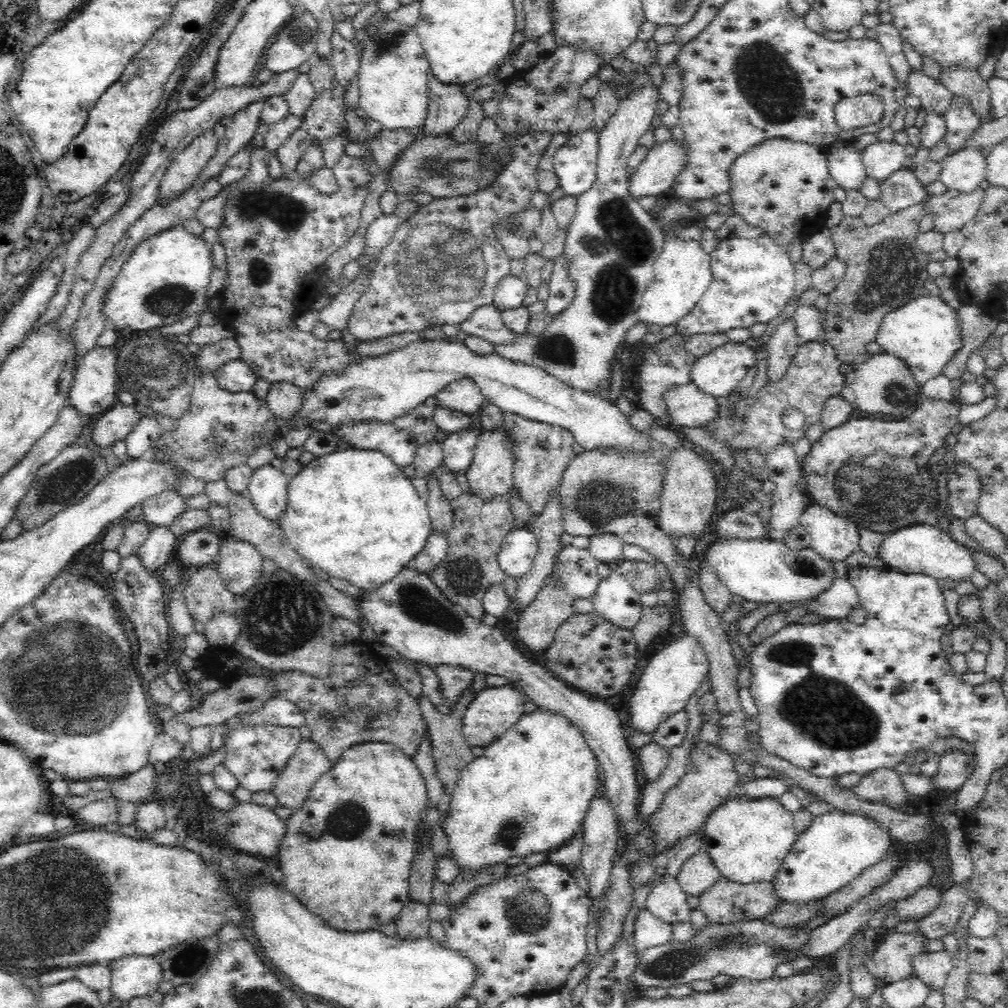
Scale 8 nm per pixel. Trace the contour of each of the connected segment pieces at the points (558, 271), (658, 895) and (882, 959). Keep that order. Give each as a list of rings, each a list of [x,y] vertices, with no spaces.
[[[560,254],[553,259],[554,267],[549,282],[549,297],[544,302],[548,312],[562,314],[576,298],[576,279],[572,275],[572,259]]]
[[[666,874],[648,893],[645,908],[656,918],[674,925],[689,920],[691,910],[686,898],[677,877]]]
[[[890,933],[872,955],[866,954],[868,971],[880,984],[894,982],[913,973],[910,957],[924,951],[920,942],[922,936],[916,934]]]

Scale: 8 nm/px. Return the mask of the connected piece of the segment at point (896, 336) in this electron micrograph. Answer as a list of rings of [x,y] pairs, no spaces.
[[[929,292],[890,312],[882,322],[876,342],[882,346],[883,351],[904,359],[914,371],[914,377],[919,384],[940,375],[946,363],[954,360],[954,356],[966,344],[958,309],[954,310],[941,296],[934,296]]]

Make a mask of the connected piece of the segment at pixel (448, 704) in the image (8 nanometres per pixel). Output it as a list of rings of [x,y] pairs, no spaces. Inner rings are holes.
[[[451,667],[432,668],[438,679],[438,696],[441,706],[445,706],[450,712],[460,704],[464,698],[466,688],[472,686],[474,674],[466,670],[454,669]]]

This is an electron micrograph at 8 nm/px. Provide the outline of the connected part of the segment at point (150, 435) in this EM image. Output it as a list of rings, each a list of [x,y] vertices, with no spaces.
[[[151,416],[142,418],[140,424],[137,424],[136,428],[133,428],[124,438],[128,459],[138,460],[138,458],[142,458],[142,454],[152,448],[161,432],[162,429],[156,418]]]

